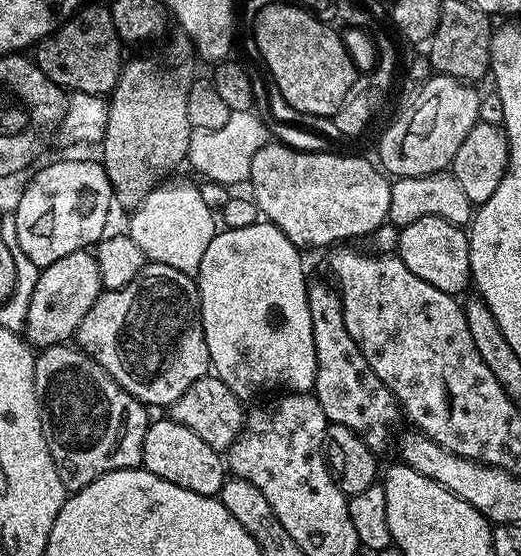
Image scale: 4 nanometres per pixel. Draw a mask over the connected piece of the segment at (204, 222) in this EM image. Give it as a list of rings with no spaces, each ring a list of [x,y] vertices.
[[[160,184],[143,202],[138,209],[130,214],[130,237],[141,247],[144,258],[148,262],[177,267],[177,271],[198,274],[201,259],[205,259],[205,251],[217,232],[216,214],[201,199],[199,185],[167,185]]]

